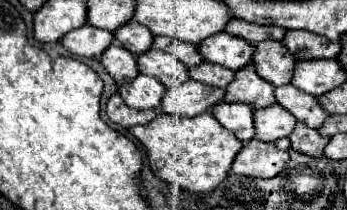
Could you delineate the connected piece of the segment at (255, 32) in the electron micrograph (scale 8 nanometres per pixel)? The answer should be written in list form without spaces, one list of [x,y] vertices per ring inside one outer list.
[[[231,20],[225,28],[225,32],[241,36],[253,44],[263,42],[263,40],[283,40],[285,38],[285,28],[281,26],[261,26],[261,24],[249,24],[249,22],[241,22],[241,20]]]

